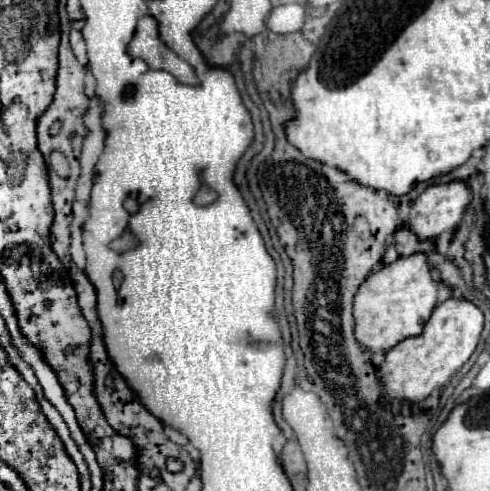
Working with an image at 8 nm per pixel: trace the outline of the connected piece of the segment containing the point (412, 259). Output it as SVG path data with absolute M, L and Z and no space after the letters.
M423 253L399 257L395 263L371 273L359 287L353 301L355 339L371 355L387 353L403 339L421 335L425 323L429 321L429 315L435 309L435 303L437 285L429 275L427 257Z

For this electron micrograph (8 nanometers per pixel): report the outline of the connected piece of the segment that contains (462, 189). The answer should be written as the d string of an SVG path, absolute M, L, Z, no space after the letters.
M463 181L429 185L411 205L407 227L419 241L437 239L443 231L455 229L471 199Z

